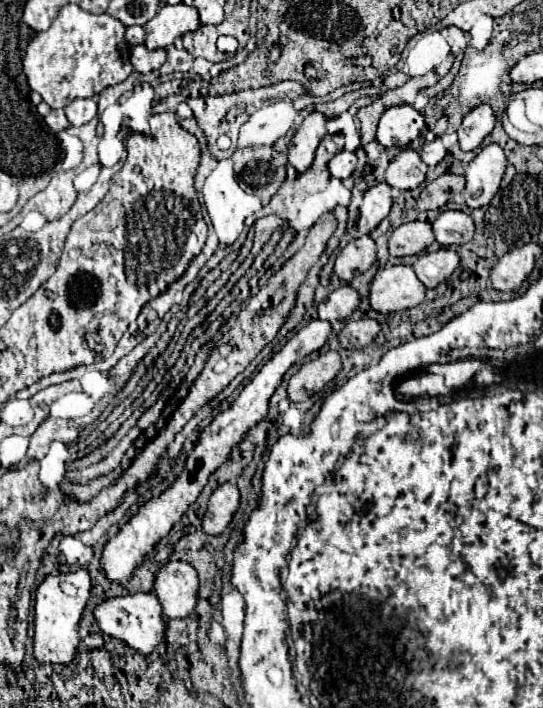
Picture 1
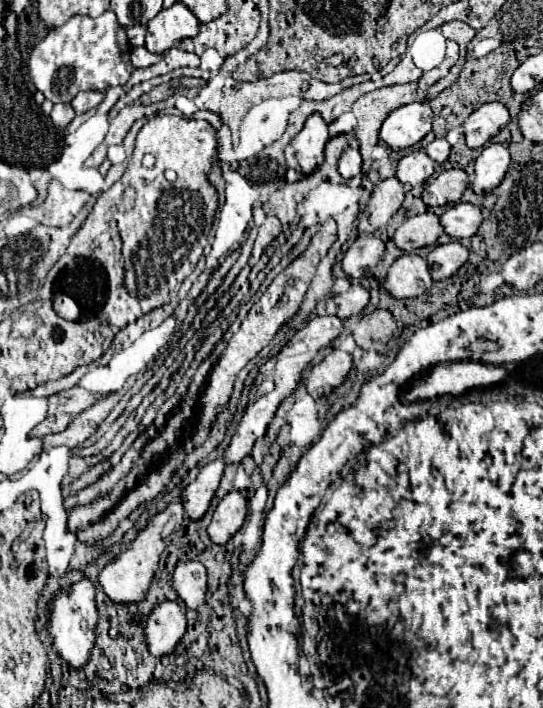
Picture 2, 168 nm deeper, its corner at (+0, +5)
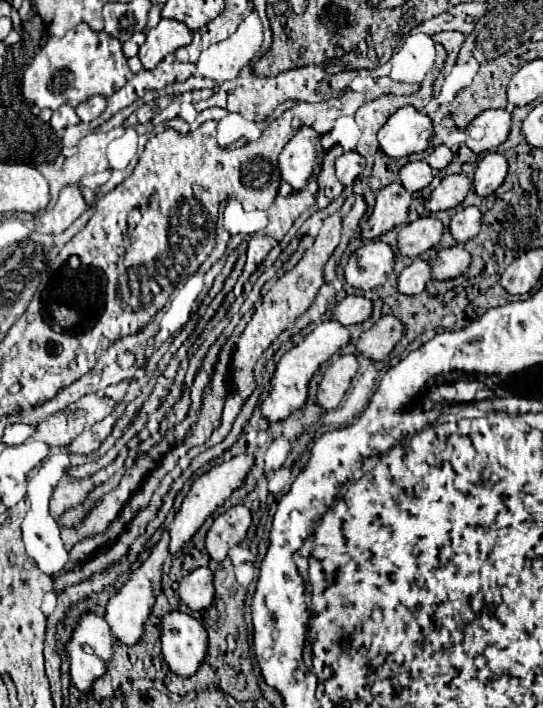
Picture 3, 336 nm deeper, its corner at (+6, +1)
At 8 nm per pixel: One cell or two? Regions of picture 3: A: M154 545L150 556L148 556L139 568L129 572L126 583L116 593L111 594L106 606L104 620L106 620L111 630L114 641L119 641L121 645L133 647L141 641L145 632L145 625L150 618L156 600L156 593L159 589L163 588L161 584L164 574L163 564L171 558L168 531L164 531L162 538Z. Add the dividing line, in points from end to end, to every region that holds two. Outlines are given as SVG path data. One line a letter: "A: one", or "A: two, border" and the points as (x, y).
A: one

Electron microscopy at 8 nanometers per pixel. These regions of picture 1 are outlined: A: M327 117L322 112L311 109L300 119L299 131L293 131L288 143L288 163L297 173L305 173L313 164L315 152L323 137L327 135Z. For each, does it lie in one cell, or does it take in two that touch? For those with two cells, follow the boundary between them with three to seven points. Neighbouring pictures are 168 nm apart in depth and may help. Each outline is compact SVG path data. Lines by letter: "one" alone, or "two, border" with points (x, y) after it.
A: one

